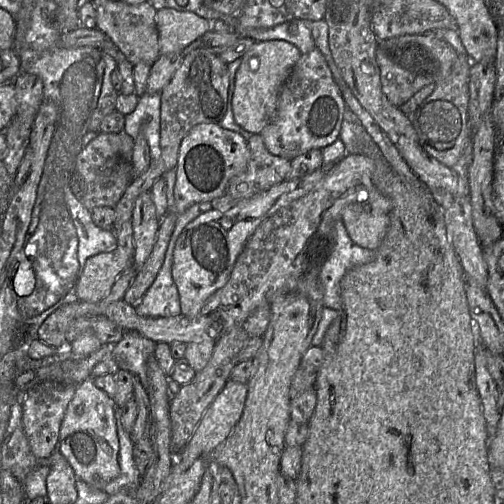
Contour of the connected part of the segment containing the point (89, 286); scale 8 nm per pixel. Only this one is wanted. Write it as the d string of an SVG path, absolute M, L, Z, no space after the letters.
M118 247L88 258L76 283L78 300L100 302L109 294L121 272L130 265L130 259Z

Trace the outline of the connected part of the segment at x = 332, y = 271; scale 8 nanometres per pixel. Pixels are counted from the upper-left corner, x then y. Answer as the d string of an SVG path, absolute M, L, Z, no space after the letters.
M341 221L335 223L334 230L335 245L319 276L324 307L311 346L322 345L328 327L342 309L340 282L343 276L352 268L367 264L375 257L375 251L360 247L351 240Z

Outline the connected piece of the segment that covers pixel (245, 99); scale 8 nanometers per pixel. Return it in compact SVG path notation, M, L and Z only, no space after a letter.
M284 40L255 42L242 56L236 71L232 110L235 122L246 131L260 133L274 115L279 92L301 56L299 49Z

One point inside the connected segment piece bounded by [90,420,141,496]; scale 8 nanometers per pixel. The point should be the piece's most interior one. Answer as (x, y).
(129, 477)

